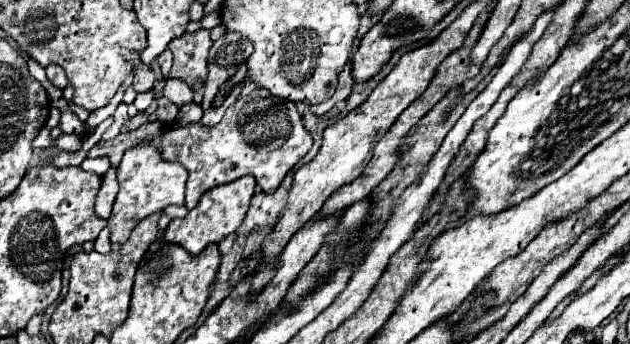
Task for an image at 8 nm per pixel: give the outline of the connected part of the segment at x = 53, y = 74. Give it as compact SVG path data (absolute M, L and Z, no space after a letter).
M58 64L46 66L46 76L48 76L48 80L50 80L54 86L58 86L58 88L66 88L66 84L68 84L68 78L66 78L64 68L60 68Z

